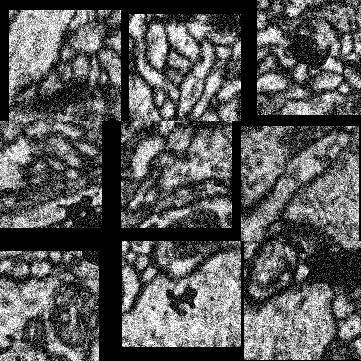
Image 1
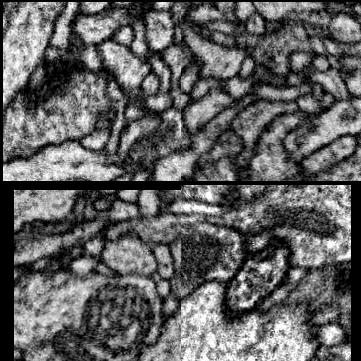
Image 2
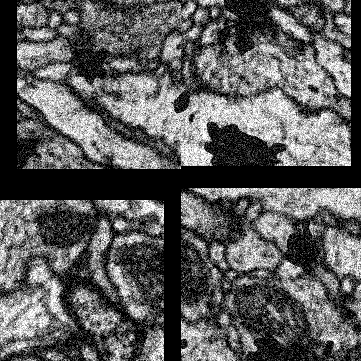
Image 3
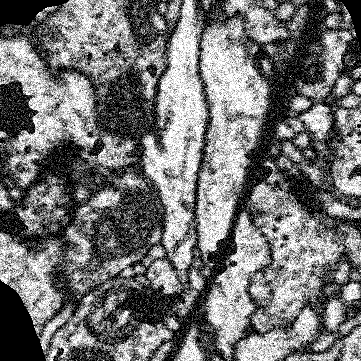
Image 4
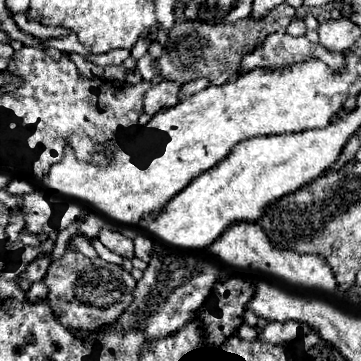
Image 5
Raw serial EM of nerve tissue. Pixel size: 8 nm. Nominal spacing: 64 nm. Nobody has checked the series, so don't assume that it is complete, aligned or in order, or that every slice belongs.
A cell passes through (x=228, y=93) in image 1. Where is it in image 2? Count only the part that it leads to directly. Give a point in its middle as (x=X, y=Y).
(x=202, y=88)

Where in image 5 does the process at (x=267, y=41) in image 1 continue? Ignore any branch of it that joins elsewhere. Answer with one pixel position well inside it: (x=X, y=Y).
(x=164, y=94)

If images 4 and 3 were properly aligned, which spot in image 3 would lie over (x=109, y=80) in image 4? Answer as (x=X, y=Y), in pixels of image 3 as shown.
(x=36, y=231)

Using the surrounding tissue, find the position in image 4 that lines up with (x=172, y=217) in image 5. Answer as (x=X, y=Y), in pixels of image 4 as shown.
(x=180, y=202)

